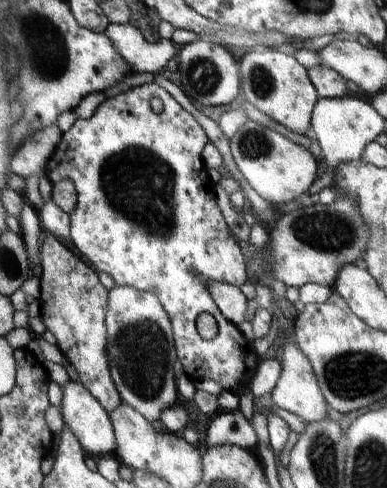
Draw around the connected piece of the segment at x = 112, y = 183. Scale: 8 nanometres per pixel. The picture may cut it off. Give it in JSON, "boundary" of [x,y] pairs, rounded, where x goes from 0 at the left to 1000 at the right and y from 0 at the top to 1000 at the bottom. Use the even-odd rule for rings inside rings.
{"boundary":[[[375,170],[282,199],[235,242],[196,244],[178,266],[158,273],[121,330],[116,357],[137,379],[158,367],[178,367],[196,385],[202,412],[181,439],[181,486],[212,531],[251,559],[282,561],[302,584],[398,602],[442,658],[455,732],[473,748],[475,764],[504,785],[556,781],[574,791],[574,803],[607,803],[615,793],[643,795],[669,730],[615,666],[571,643],[532,592],[532,578],[543,574],[610,588],[643,574],[618,494],[561,422],[561,377],[540,363],[519,326],[535,291],[540,285],[525,260],[429,182],[406,170]],[[398,197],[421,209],[413,234],[388,219],[385,205]],[[519,639],[537,639],[561,658],[563,686],[553,697],[527,699],[509,682],[504,658]]]}

